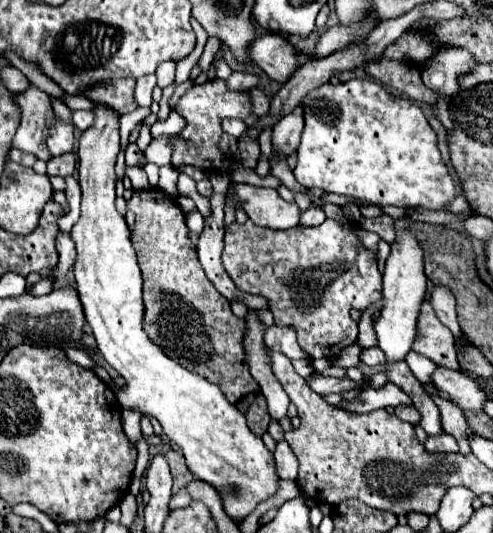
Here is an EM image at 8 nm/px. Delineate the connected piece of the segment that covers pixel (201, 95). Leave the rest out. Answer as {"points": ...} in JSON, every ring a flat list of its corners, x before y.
{"points":[[213,80,205,82,201,86,193,86,187,94,183,94,175,106,175,112,185,118,185,128,171,138,171,164,181,166,181,164,191,164,199,166,207,172,217,172,225,170,225,154,219,150,219,140,223,134,221,120,223,118,237,118,245,120,253,114,251,108,251,96,249,90,231,90,225,80]]}

